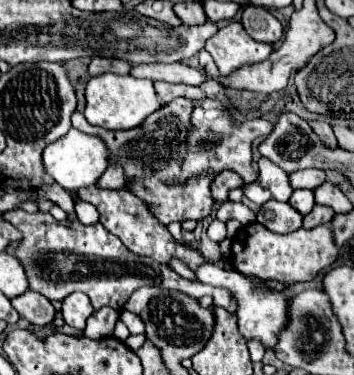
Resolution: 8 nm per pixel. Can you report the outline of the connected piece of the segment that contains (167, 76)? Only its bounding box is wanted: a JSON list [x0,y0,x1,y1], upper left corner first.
[131,62,203,84]

